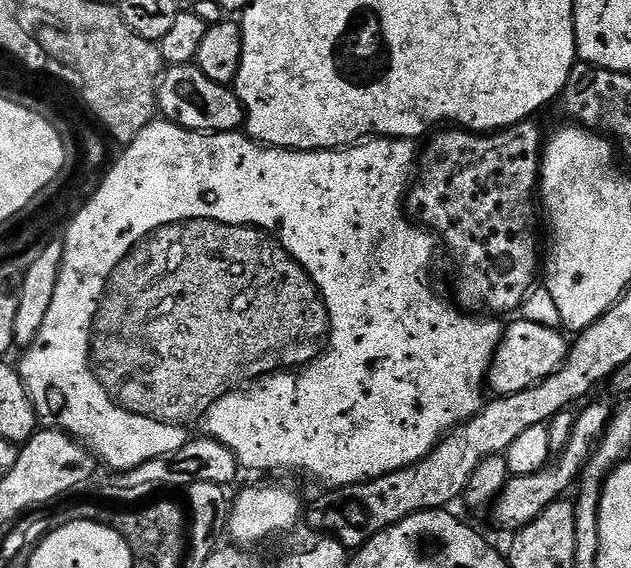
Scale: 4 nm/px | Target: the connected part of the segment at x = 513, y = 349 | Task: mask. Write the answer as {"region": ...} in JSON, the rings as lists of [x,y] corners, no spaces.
{"region":[[[515,319],[511,325],[507,324],[505,328],[502,330],[502,341],[498,345],[498,350],[494,352],[494,358],[492,359],[492,363],[490,364],[490,371],[488,374],[488,385],[489,388],[494,388],[493,391],[497,396],[507,397],[508,395],[512,395],[513,393],[519,393],[520,391],[524,391],[525,389],[530,389],[533,385],[538,385],[542,382],[542,380],[546,377],[552,376],[559,368],[566,362],[566,354],[568,352],[568,337],[566,341],[567,334],[563,332],[561,328],[553,329],[552,327],[540,327],[540,323],[532,323],[531,321],[523,321],[521,319]]]}

